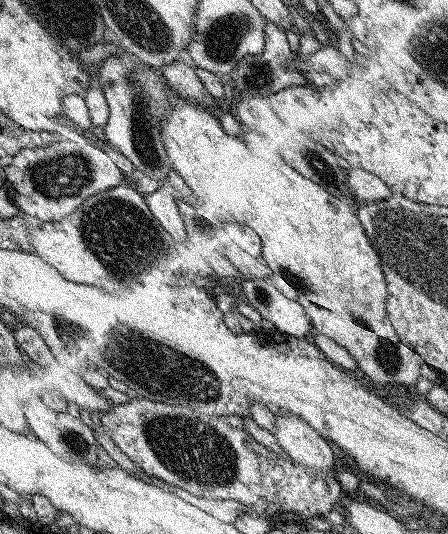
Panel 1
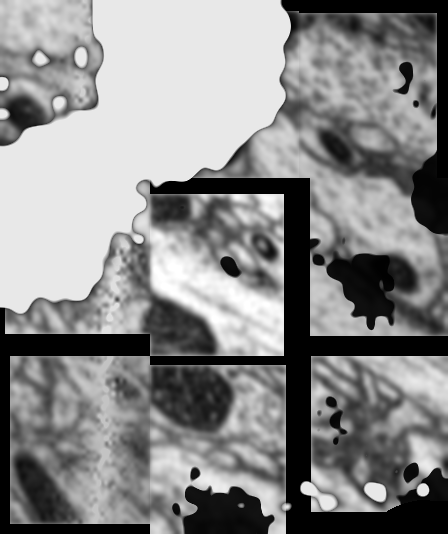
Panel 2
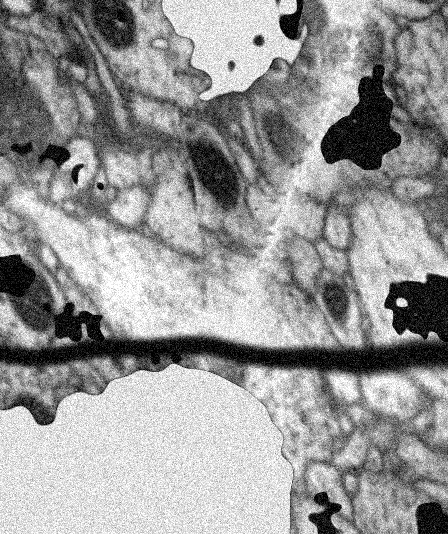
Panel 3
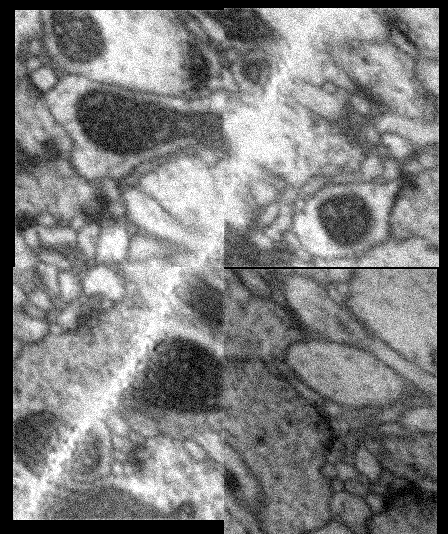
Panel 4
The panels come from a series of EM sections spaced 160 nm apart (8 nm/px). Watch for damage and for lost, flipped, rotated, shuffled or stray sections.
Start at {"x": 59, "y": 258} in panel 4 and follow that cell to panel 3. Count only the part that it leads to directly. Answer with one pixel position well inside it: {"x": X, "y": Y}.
{"x": 80, "y": 304}

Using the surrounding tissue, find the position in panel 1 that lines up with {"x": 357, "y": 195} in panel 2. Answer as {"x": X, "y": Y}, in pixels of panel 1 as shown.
{"x": 319, "y": 277}

